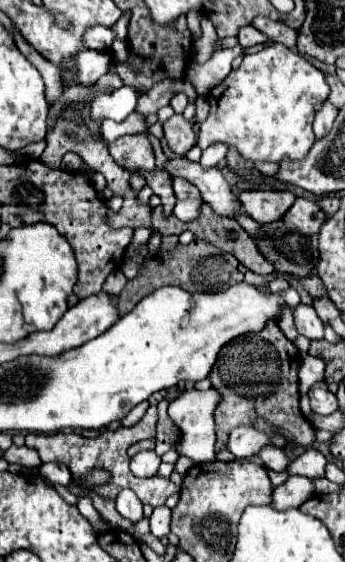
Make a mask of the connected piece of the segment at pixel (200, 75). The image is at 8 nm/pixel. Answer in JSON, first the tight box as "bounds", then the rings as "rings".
{"bounds":[187,44,245,94],"rings":[[[239,44],[233,48],[227,48],[227,50],[215,52],[205,64],[191,62],[187,68],[187,78],[193,82],[197,92],[201,92],[201,94],[209,92],[215,84],[219,84],[229,74],[229,66],[231,66],[233,58],[237,58],[237,56],[245,56],[245,48]]]}

